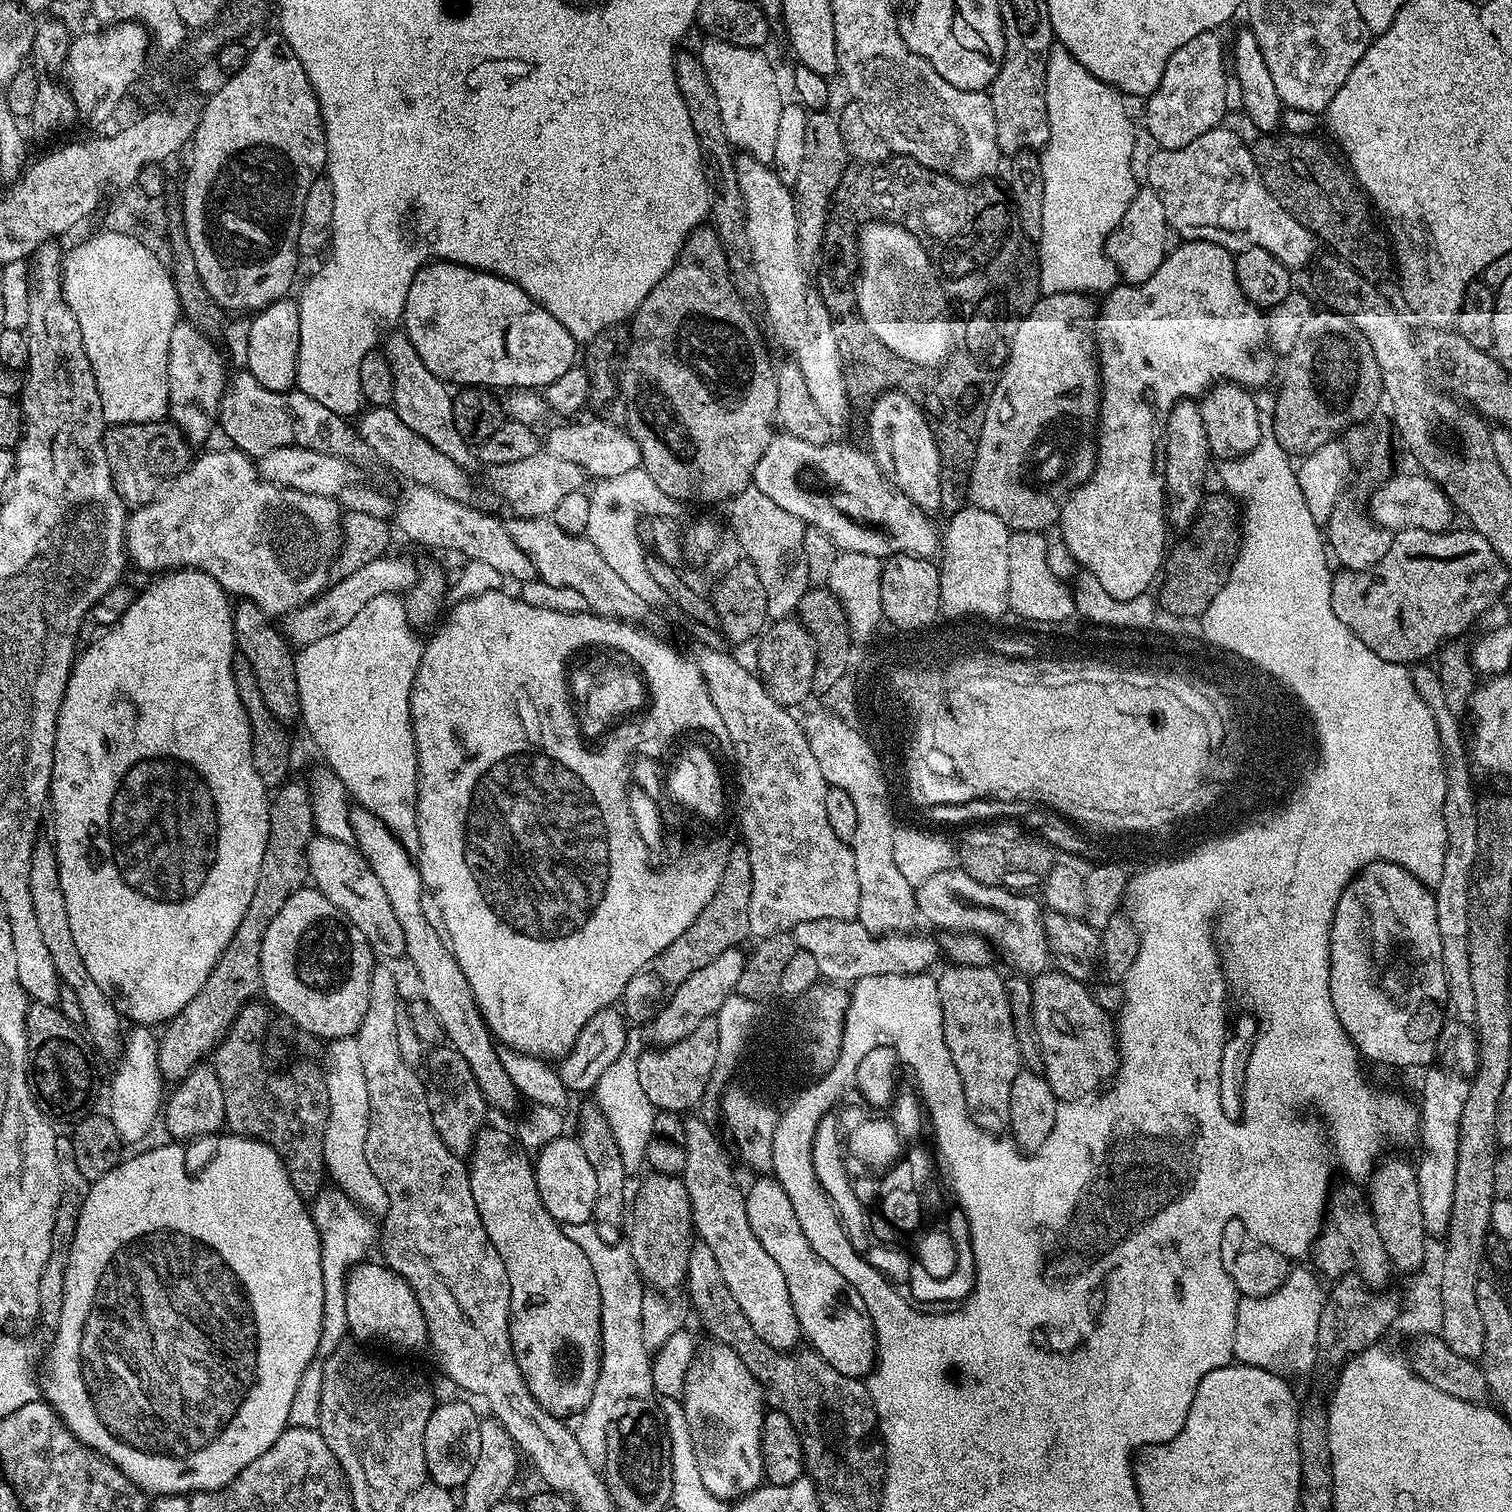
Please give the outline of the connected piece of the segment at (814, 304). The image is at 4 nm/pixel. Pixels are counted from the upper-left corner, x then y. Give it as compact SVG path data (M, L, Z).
M740 154L735 157L738 190L744 203L744 242L750 268L756 271L756 284L760 287L760 296L764 299L764 312L768 315L768 324L776 335L776 340L789 352L791 359L806 377L806 386L814 398L818 410L826 417L826 422L840 426L848 420L848 395L842 358L838 354L838 342L834 342L834 329L830 326L830 314L819 291L808 285L805 265L800 262L798 246L798 226L796 225L796 202L789 185L780 181L779 175L769 165L758 162L754 157Z

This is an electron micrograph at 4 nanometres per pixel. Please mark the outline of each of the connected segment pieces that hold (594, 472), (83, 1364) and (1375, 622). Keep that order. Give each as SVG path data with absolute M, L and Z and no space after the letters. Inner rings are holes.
M588 420L585 424L562 422L549 436L546 436L546 450L554 454L554 458L562 458L565 462L574 462L574 466L582 466L582 470L596 480L615 478L617 474L626 474L626 470L641 467L640 447L634 442L632 433L616 424L607 424L604 420Z
M224 1134L219 1137L220 1145L216 1148L216 1157L201 1170L197 1176L191 1176L188 1168L184 1165L184 1152L179 1143L167 1142L161 1148L152 1148L149 1152L140 1152L137 1156L121 1159L114 1170L110 1170L98 1181L89 1187L88 1197L80 1211L78 1226L74 1234L74 1242L68 1259L66 1270L66 1292L62 1294L62 1318L54 1330L56 1336L52 1340L52 1349L48 1352L48 1384L46 1380L46 1400L52 1405L52 1409L64 1420L64 1424L79 1438L87 1448L93 1448L98 1455L105 1456L130 1482L134 1482L153 1497L182 1496L194 1492L217 1492L219 1488L225 1488L234 1477L242 1474L254 1458L266 1454L274 1442L283 1434L284 1429L289 1427L290 1405L294 1402L294 1393L298 1391L298 1382L302 1382L302 1374L306 1366L316 1359L319 1335L322 1333L323 1312L323 1280L322 1280L322 1254L319 1248L318 1230L312 1221L309 1205L294 1190L294 1182L290 1182L290 1174L286 1174L286 1166L280 1155L270 1146L266 1146L261 1140L251 1140L249 1136L238 1136L235 1134Z
M1399 529L1390 542L1390 550L1374 566L1366 570L1340 570L1332 577L1330 602L1342 626L1350 629L1378 658L1405 666L1424 662L1445 642L1460 635L1504 595L1510 583L1510 569L1494 554L1490 542L1480 532L1431 532L1430 530Z

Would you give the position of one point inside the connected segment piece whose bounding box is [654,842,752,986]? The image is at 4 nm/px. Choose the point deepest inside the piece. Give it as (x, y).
(724, 923)

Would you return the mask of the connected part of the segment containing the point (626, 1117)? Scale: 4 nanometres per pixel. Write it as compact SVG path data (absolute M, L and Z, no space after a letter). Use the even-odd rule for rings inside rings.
M629 1027L626 1046L622 1046L622 1054L598 1078L594 1089L594 1102L606 1114L606 1122L610 1122L610 1130L614 1134L614 1142L618 1142L618 1150L622 1153L624 1169L635 1173L639 1164L646 1160L646 1145L650 1135L650 1105L646 1093L638 1079L638 1058L646 1051L644 1036L639 1027Z

